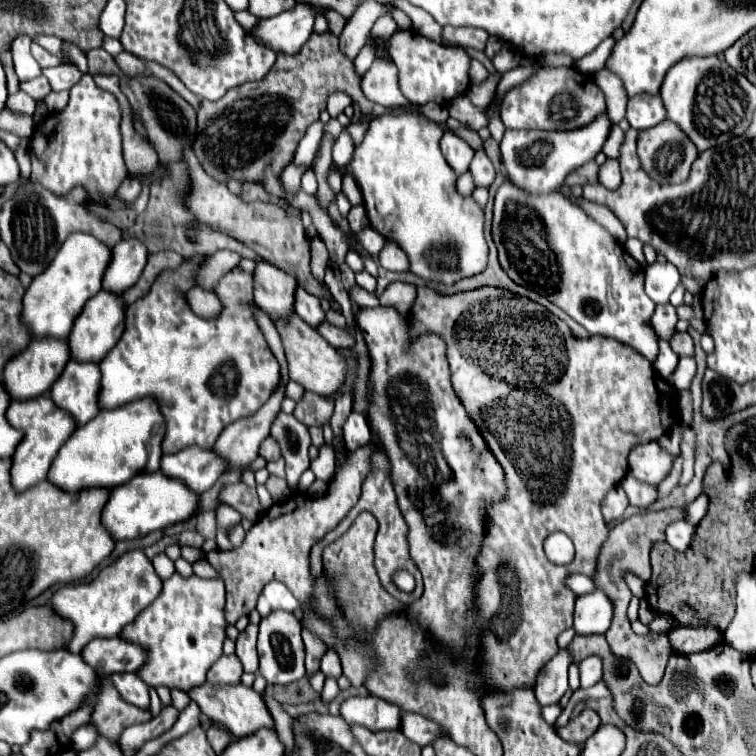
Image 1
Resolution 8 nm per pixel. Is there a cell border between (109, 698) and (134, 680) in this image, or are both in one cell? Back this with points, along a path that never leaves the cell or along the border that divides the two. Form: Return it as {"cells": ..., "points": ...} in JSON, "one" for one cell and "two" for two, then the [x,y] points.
{"cells":"two","points":[[109,676],[109,678],[113,681],[115,687],[118,689],[120,696],[126,702],[134,704],[135,707],[141,708],[141,711],[149,711]]}

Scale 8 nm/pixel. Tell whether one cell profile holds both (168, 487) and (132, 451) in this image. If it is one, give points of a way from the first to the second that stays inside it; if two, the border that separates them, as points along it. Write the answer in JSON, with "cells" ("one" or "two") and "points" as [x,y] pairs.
{"cells":"two","points":[[111,489],[126,484],[134,476],[141,473],[146,473],[147,471],[155,472],[161,469]]}

